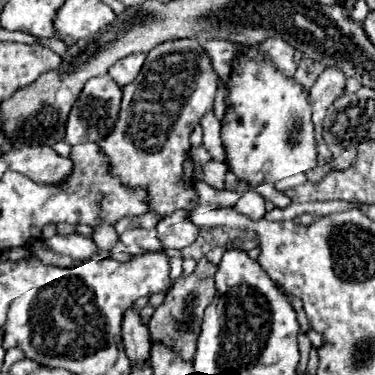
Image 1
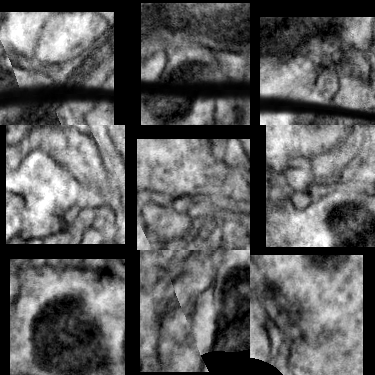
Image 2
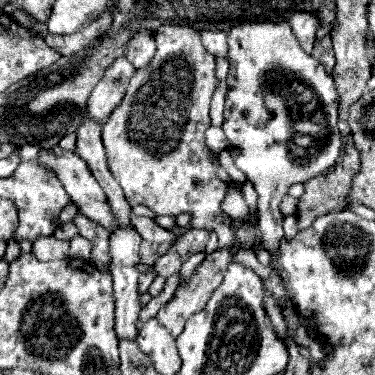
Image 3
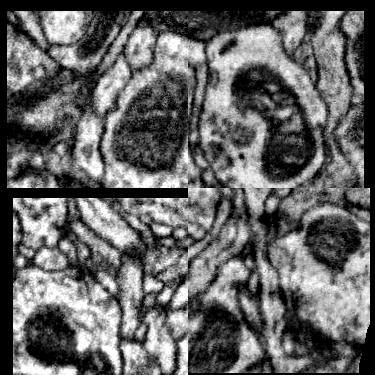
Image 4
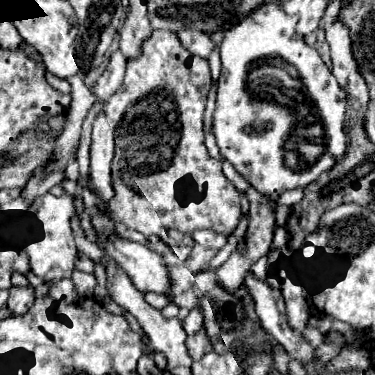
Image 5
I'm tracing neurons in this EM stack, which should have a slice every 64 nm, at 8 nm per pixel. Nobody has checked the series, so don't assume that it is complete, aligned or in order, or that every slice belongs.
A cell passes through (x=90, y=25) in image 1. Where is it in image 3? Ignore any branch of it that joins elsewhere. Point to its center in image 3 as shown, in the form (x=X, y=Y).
(x=76, y=9)

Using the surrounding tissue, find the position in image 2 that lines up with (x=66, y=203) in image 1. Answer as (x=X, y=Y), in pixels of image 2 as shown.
(x=89, y=186)

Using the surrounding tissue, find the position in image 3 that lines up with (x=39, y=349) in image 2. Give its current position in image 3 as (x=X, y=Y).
(x=24, y=340)

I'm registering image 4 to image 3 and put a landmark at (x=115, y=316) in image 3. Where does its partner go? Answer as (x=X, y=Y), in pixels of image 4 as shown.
(x=117, y=325)

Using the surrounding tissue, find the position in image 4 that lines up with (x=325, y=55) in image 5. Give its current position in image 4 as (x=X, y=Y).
(x=314, y=66)

